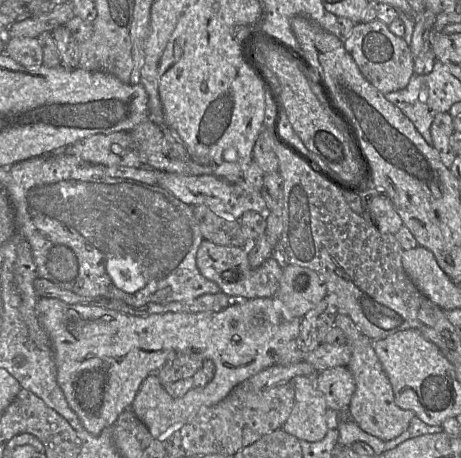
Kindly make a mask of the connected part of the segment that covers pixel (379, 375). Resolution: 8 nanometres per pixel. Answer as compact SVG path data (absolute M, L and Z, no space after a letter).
M338 313L335 325L342 329L351 349L347 366L354 377L356 389L349 405L350 419L381 440L389 441L398 437L409 427L415 413L396 404L392 385L375 352L373 340L363 334L348 315Z

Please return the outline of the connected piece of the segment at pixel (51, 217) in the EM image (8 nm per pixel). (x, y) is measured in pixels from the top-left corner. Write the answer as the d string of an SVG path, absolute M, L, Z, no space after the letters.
M65 152L34 157L17 162L9 167L11 185L8 190L9 193L6 191L5 193L11 201L16 225L30 245L37 277L48 280L62 289L72 291L83 297L113 298L133 307L140 307L147 303L186 302L204 294L220 292L219 286L215 282L206 279L200 273L196 264L197 250L204 238L193 214L193 206L185 204L158 185L149 185L128 178L111 177L104 172L103 168L105 166L85 162L77 156Z

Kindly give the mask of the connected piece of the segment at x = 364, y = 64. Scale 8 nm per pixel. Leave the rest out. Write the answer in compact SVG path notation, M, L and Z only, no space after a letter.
M378 19L354 24L343 43L363 76L382 94L405 88L414 74L414 58L409 43L394 35L388 25Z

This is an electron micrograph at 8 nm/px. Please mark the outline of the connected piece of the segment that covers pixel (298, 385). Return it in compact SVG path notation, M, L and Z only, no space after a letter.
M298 375L291 380L294 386L293 409L283 424L285 432L300 441L316 442L327 433L327 404L315 385L313 376Z

